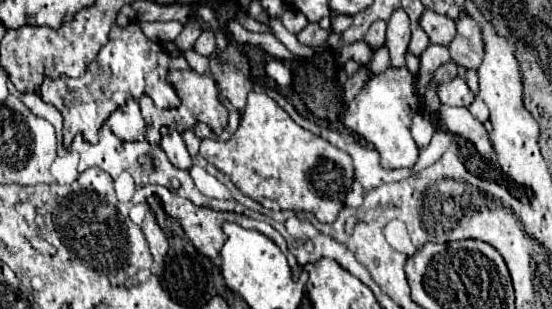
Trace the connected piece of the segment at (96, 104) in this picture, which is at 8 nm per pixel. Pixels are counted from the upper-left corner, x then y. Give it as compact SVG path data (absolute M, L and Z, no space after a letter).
M129 24L125 30L113 26L109 32L109 42L101 48L97 58L87 66L87 72L81 78L47 78L41 84L39 94L47 104L55 106L63 114L65 148L71 146L71 140L77 134L83 134L89 144L95 144L97 132L101 124L109 118L109 114L123 106L123 102L127 100L139 100L143 92L155 102L157 108L177 108L181 104L175 89L165 82L169 66L171 56L163 50L163 46L149 40L135 24Z

